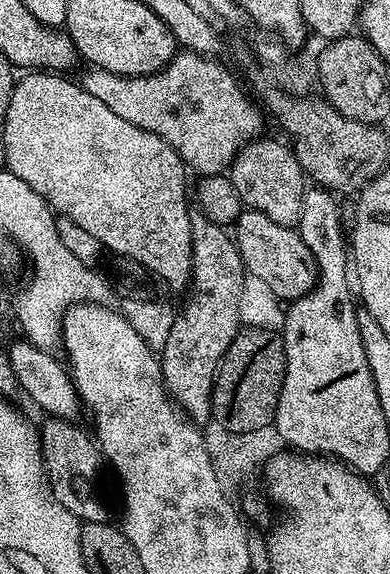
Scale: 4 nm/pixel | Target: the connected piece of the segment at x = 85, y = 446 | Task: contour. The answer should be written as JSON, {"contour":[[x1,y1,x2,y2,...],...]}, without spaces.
{"contour":[[46,416,40,424,42,437,42,458,46,466,46,476,50,479,50,488,54,497,68,511,82,522,111,523,110,500,106,497,106,488,102,485,104,457,98,450,95,437,81,428,81,423]]}

